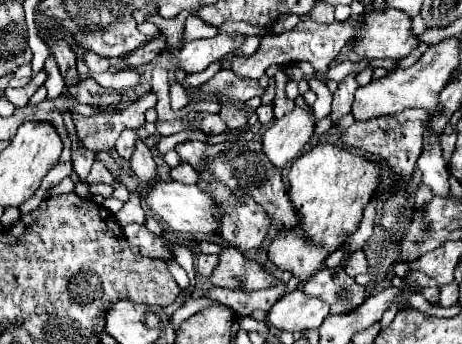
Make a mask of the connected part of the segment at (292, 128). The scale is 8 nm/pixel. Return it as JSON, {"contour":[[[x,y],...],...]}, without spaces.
{"contour":[[[296,107],[292,113],[276,119],[272,127],[266,129],[266,133],[262,135],[262,151],[276,167],[282,169],[288,161],[296,159],[302,147],[310,141],[314,123],[316,117],[312,113]]]}

